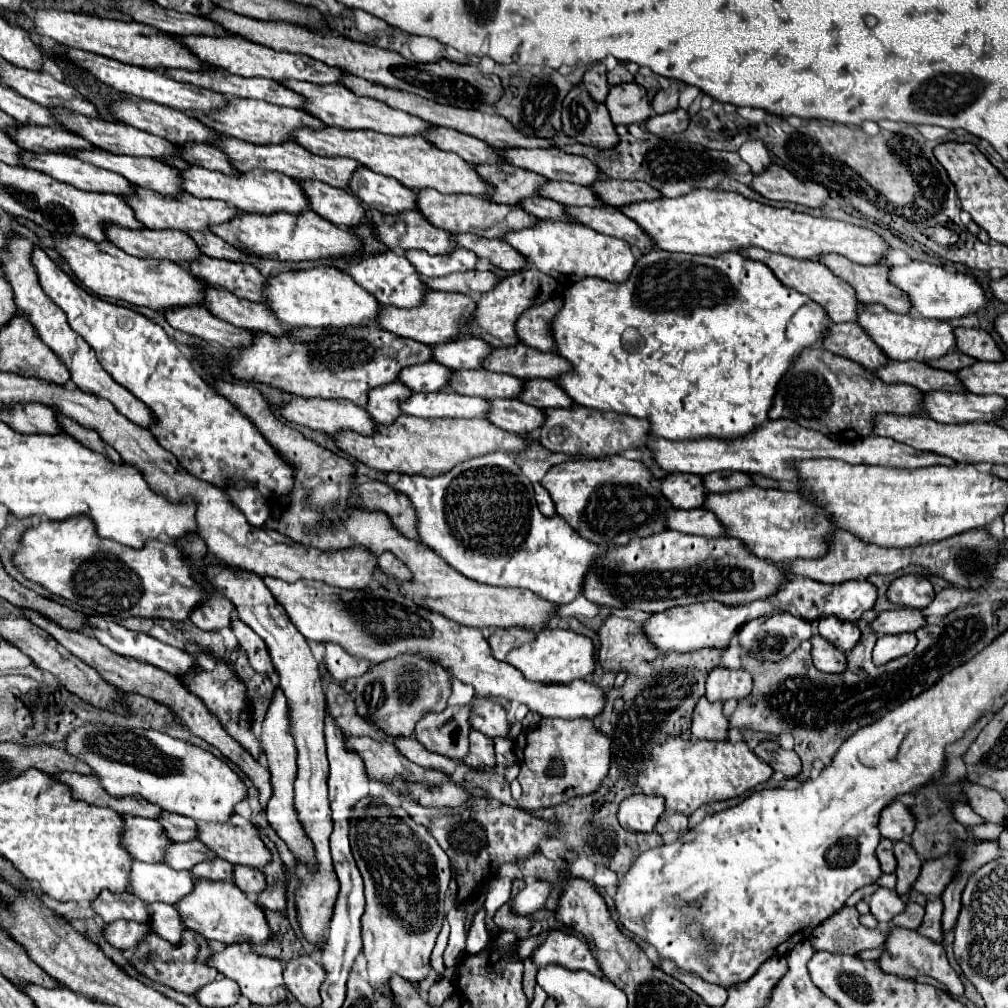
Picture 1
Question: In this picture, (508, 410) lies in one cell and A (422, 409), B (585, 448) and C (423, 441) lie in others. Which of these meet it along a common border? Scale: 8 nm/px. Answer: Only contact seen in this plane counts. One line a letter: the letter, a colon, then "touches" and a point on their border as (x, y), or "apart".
A: touches (489, 409)
B: touches (542, 422)
C: touches (501, 428)

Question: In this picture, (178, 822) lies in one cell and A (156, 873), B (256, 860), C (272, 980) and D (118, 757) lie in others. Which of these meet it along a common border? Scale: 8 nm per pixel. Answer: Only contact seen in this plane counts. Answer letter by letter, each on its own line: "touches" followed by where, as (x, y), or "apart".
A: apart
B: touches (197, 829)
C: apart
D: touches (179, 814)

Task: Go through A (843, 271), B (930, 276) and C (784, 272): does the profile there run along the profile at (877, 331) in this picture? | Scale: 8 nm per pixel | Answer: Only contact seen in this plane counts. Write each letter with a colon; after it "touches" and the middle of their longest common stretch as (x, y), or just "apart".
A: touches (885, 307)
B: touches (929, 318)
C: touches (856, 312)

